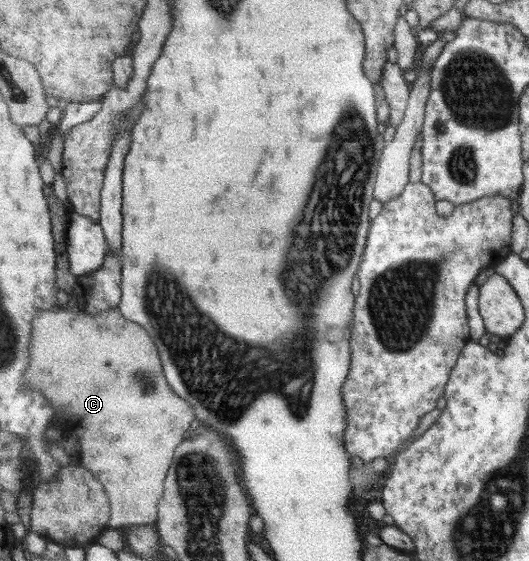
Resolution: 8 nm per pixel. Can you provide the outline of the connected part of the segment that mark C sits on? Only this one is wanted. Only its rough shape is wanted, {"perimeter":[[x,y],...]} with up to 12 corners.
{"perimeter":[[120,308],[32,321],[42,393],[111,502],[156,523],[195,408]]}

